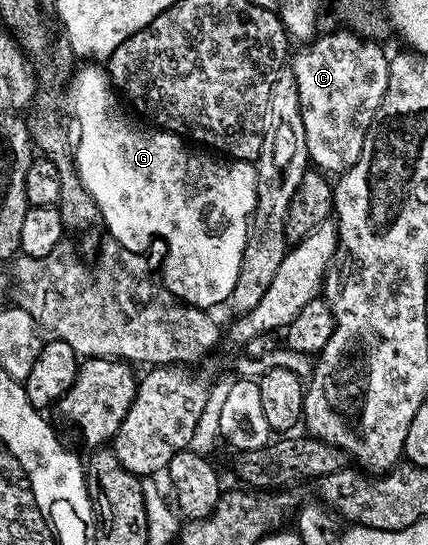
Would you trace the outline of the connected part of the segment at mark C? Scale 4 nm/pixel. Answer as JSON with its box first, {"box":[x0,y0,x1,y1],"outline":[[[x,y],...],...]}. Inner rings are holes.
{"box":[292,30,391,174],"outline":[[[330,30],[327,36],[319,35],[301,50],[292,60],[292,69],[299,87],[300,114],[303,115],[304,130],[307,132],[307,154],[309,163],[323,173],[341,174],[360,158],[366,131],[374,120],[376,110],[388,90],[388,74],[391,57],[377,44],[377,39],[359,36],[349,30]]]}

